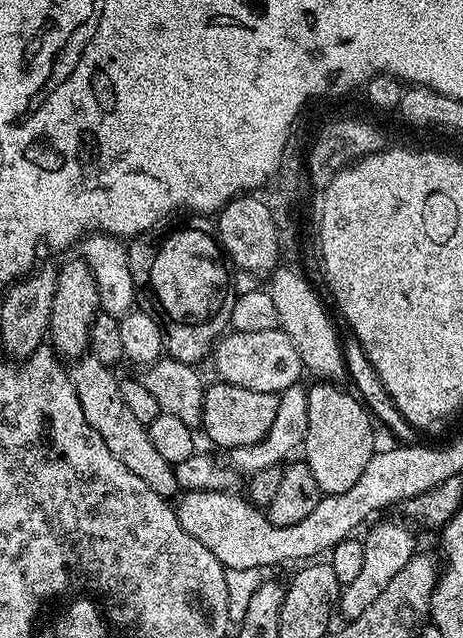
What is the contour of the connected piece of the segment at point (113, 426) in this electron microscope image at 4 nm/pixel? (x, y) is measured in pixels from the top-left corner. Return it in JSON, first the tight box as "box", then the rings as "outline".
{"box":[69,356,179,499],"outline":[[[82,356],[72,363],[69,378],[79,396],[83,416],[87,416],[87,424],[91,424],[91,428],[95,428],[99,436],[103,436],[103,444],[111,448],[111,456],[123,460],[123,464],[127,464],[127,468],[131,468],[131,472],[135,472],[135,476],[139,476],[139,480],[143,480],[143,484],[147,484],[151,492],[155,492],[160,498],[172,499],[179,490],[174,463],[163,460],[163,456],[155,452],[149,427],[139,424],[138,418],[127,409],[127,404],[123,404],[121,384],[118,375],[113,373],[110,367],[92,356]]]}

